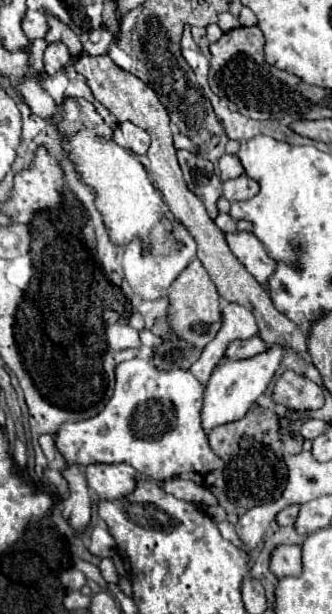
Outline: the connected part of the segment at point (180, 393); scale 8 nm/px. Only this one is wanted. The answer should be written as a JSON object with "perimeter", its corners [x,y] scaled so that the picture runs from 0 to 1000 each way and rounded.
{"perimeter":[[[389,585],[346,598],[346,640],[334,653],[316,660],[310,673],[274,679],[274,686],[232,686],[190,692],[190,699],[178,699],[166,712],[166,725],[208,757],[383,754],[407,761],[425,774],[467,783],[551,777],[630,793],[672,767],[672,751],[636,735],[623,721],[623,708],[605,695],[605,663],[611,663],[611,627],[569,604],[557,601],[473,604],[443,585]]]}

